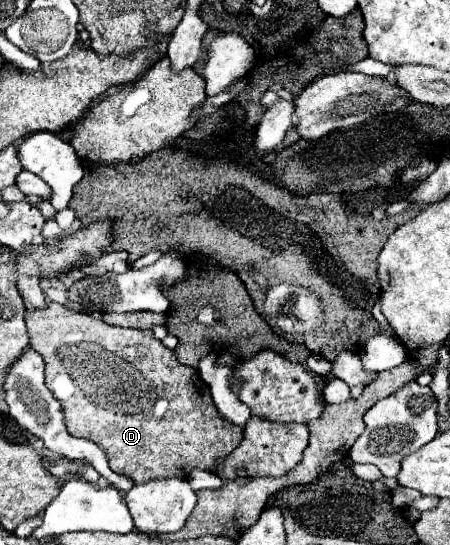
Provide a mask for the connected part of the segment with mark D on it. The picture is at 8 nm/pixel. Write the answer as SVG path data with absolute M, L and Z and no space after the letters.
M49 302L49 306L45 310L29 310L27 316L27 330L29 330L29 346L33 350L37 350L43 360L45 360L45 376L47 376L47 388L51 390L51 394L59 400L63 414L65 414L65 424L71 436L77 438L87 438L91 442L95 442L97 446L101 446L109 458L109 468L117 474L125 474L129 476L135 484L141 482L149 482L149 480L157 480L157 478L189 478L191 470L199 468L199 470L207 470L207 472L215 472L217 464L229 456L243 440L243 428L237 428L235 424L229 424L227 420L221 420L221 414L217 412L213 400L211 400L211 392L209 386L205 382L199 380L199 372L195 368L189 368L185 364L179 364L173 350L165 348L153 334L151 330L137 330L137 328L119 328L119 326L109 326L105 324L101 318L97 318L95 314L87 314L87 312L73 312L61 304Z

